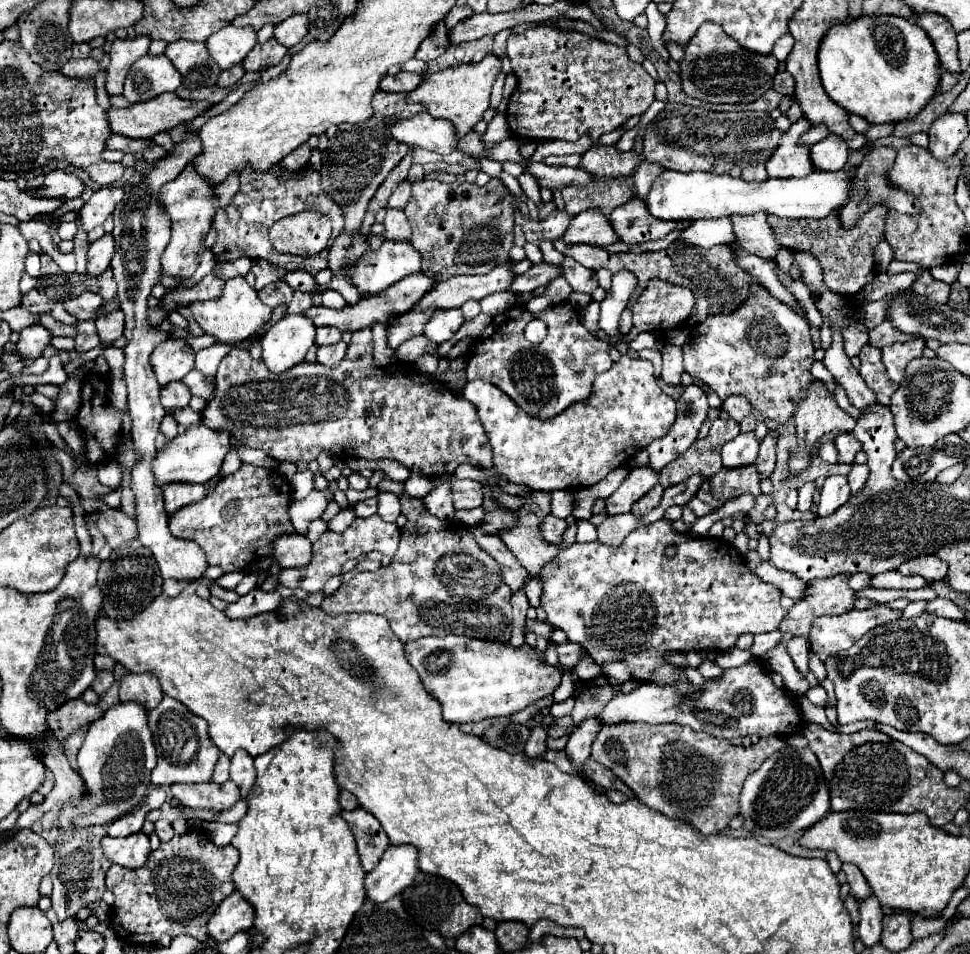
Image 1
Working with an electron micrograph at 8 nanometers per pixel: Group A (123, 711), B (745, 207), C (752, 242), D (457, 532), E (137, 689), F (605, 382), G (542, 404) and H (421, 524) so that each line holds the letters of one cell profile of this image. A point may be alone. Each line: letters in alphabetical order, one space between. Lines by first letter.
A
B
C
D H
E
F
G

